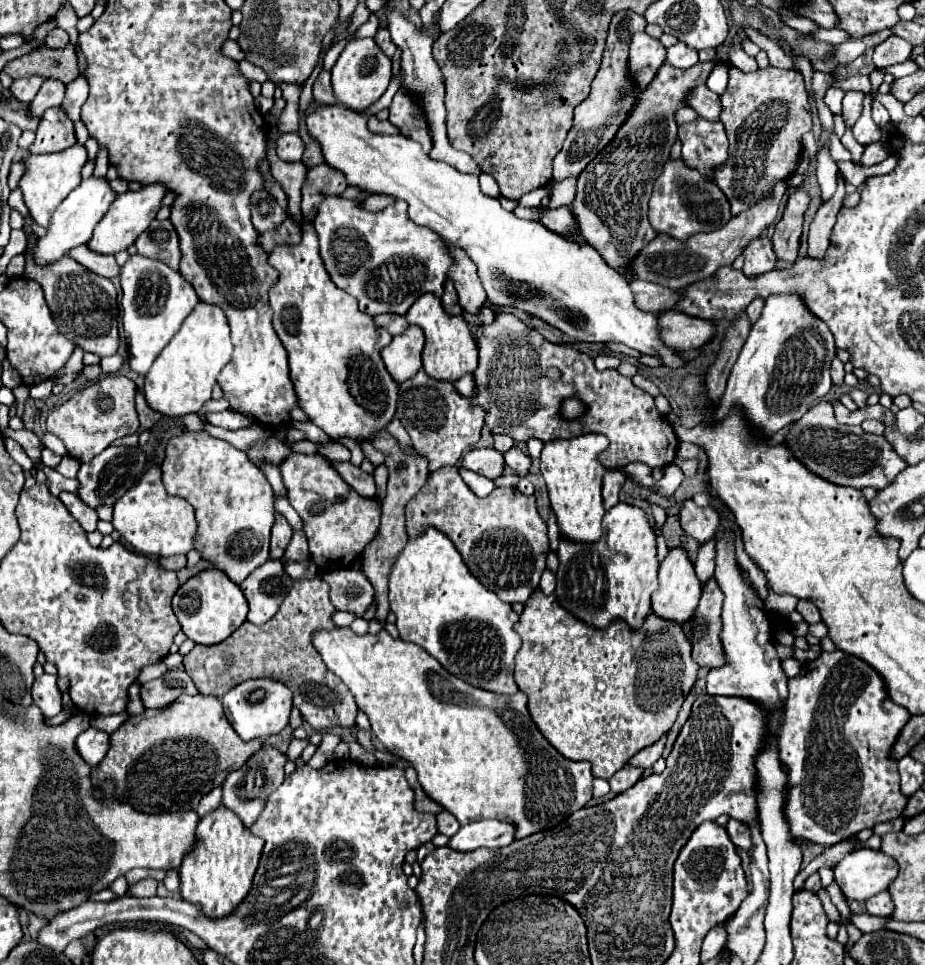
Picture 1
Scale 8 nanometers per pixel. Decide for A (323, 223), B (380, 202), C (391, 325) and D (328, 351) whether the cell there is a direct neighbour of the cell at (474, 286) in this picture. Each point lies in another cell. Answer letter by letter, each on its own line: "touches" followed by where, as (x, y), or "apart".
A: touches (453, 259)
B: apart
C: apart
D: apart

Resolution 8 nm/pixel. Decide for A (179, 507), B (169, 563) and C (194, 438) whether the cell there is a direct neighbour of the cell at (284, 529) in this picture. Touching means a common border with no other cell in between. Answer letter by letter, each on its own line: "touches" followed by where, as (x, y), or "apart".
A: apart
B: apart
C: touches (269, 536)

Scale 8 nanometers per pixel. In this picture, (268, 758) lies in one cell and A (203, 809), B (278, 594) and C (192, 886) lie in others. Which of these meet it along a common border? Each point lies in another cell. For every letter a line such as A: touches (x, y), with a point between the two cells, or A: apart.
A: touches (222, 794)
B: apart
C: touches (236, 815)

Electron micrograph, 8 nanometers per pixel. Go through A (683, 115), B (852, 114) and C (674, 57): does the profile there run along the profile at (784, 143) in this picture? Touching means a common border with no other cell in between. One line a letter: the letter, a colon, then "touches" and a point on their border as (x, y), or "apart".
A: apart
B: apart
C: apart

